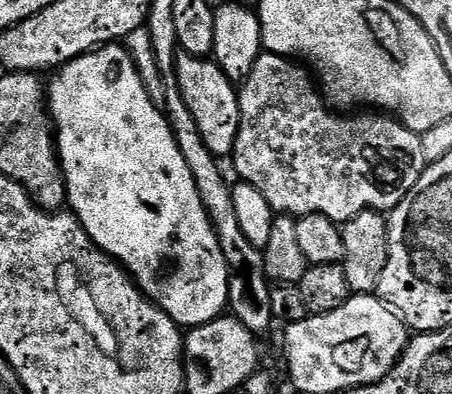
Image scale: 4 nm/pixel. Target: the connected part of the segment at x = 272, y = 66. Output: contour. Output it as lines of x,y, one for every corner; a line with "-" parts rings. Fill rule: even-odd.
269,53
259,55
252,73
248,73
248,77
241,80
238,87
238,104
240,105
240,133
236,137
232,156
234,171
238,174
237,178
241,182
252,185
252,189
260,189
260,194
263,195
264,201
268,201
275,216
323,215
332,220
333,223
344,225
352,217
368,210
389,213
400,205
400,201
404,201
406,194
413,189
416,181
420,181
420,177
427,169
428,164
424,157
421,135
417,135
415,131
409,131
403,123
398,122
397,118
386,113
366,113
370,115
358,115
355,119
345,119
342,116
345,114
335,113
330,104
326,102
321,90
312,78
311,72
305,66
299,65
293,59
287,59
284,55
271,55

